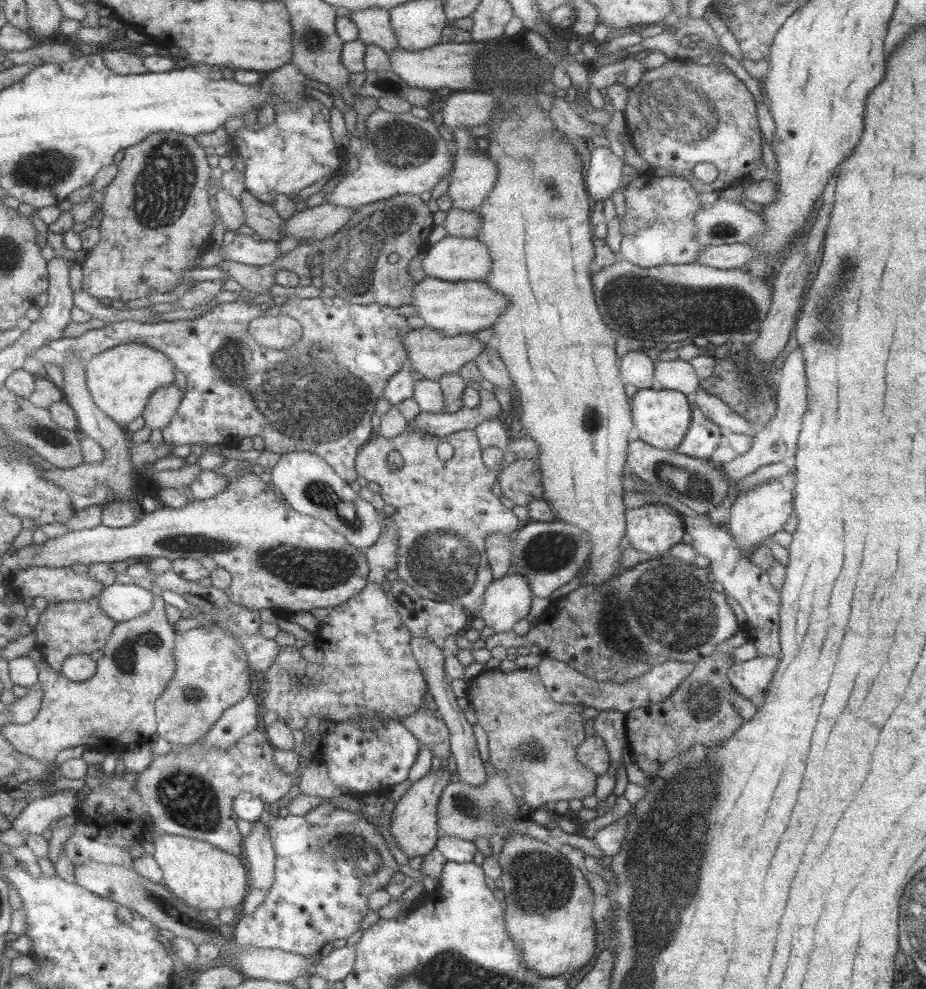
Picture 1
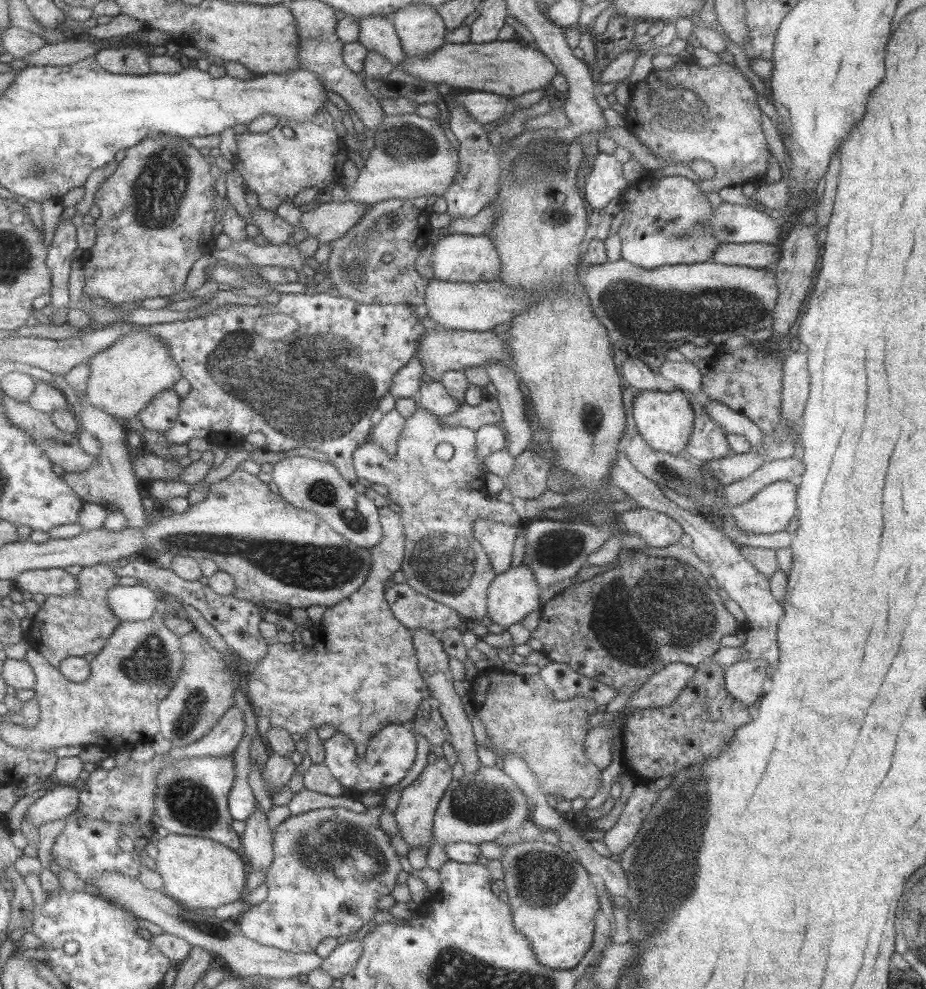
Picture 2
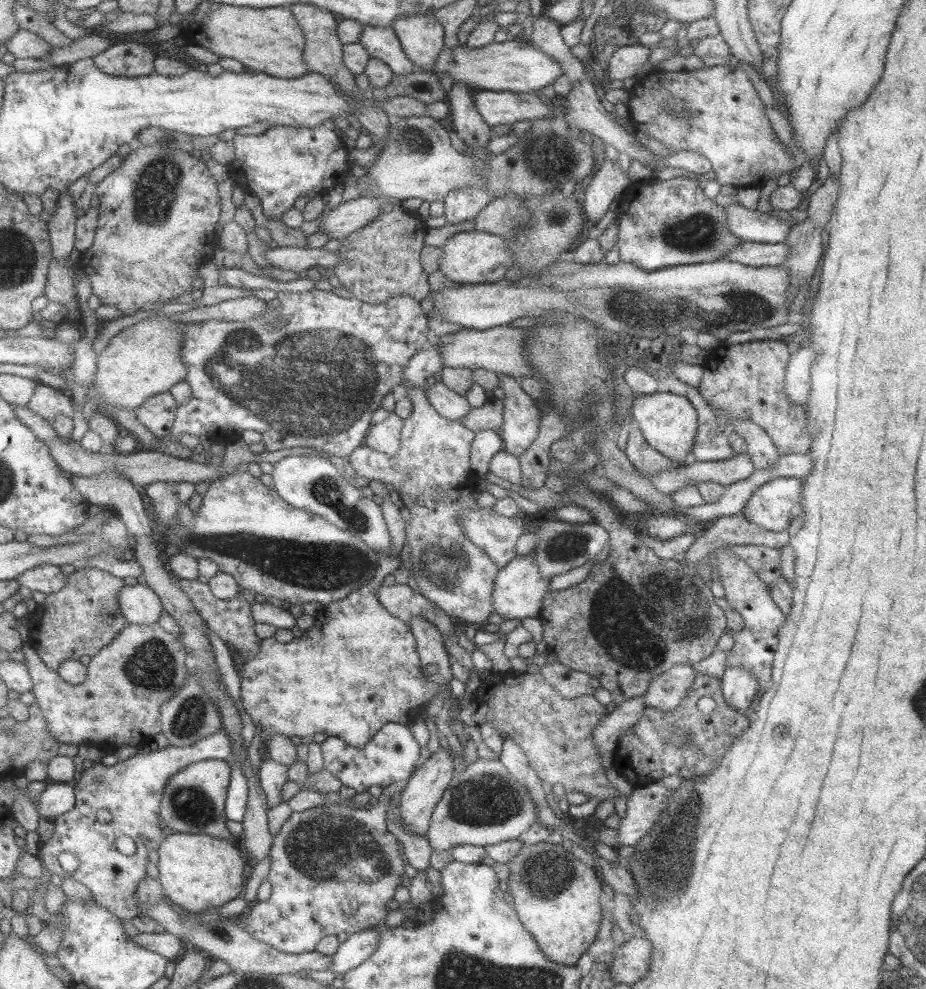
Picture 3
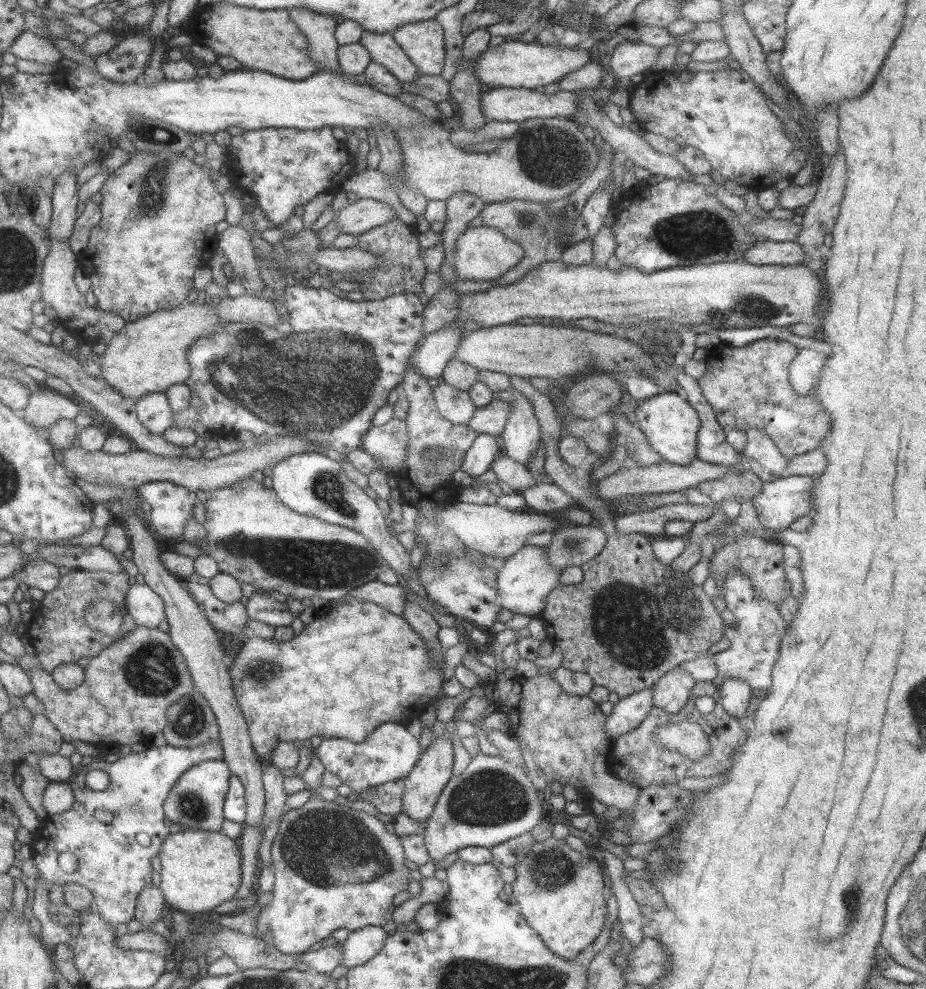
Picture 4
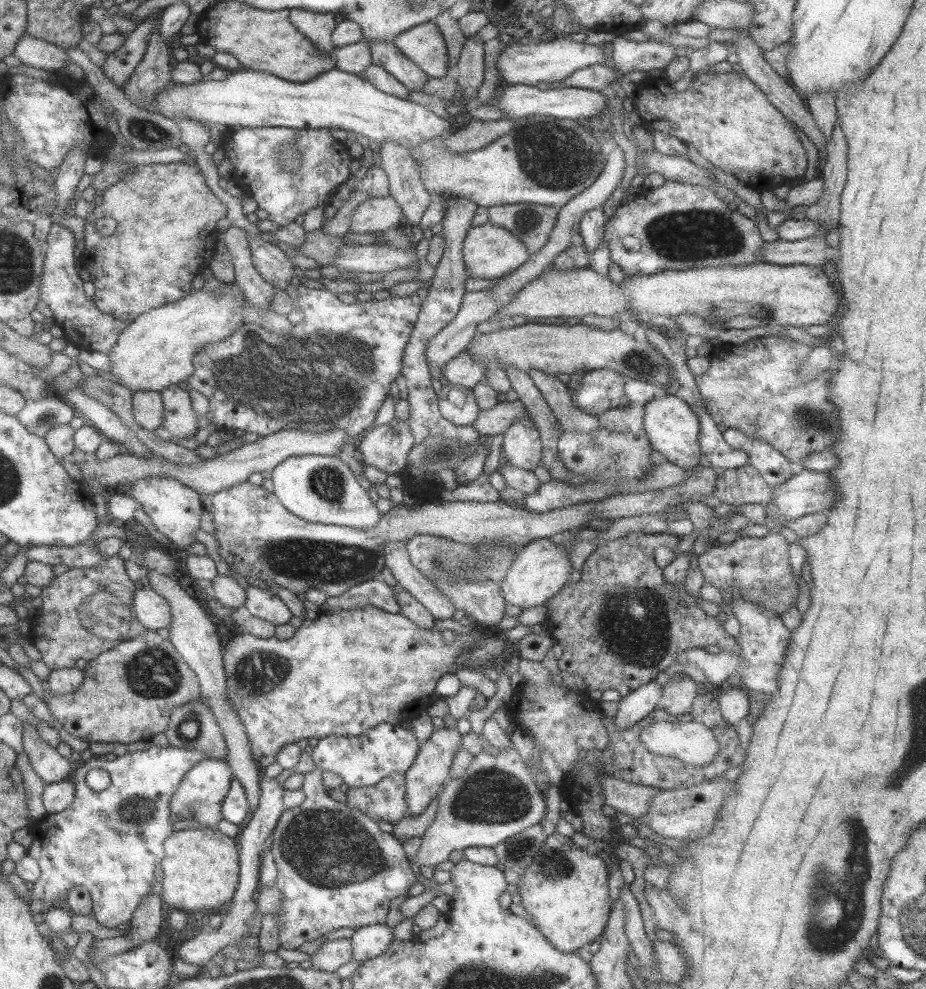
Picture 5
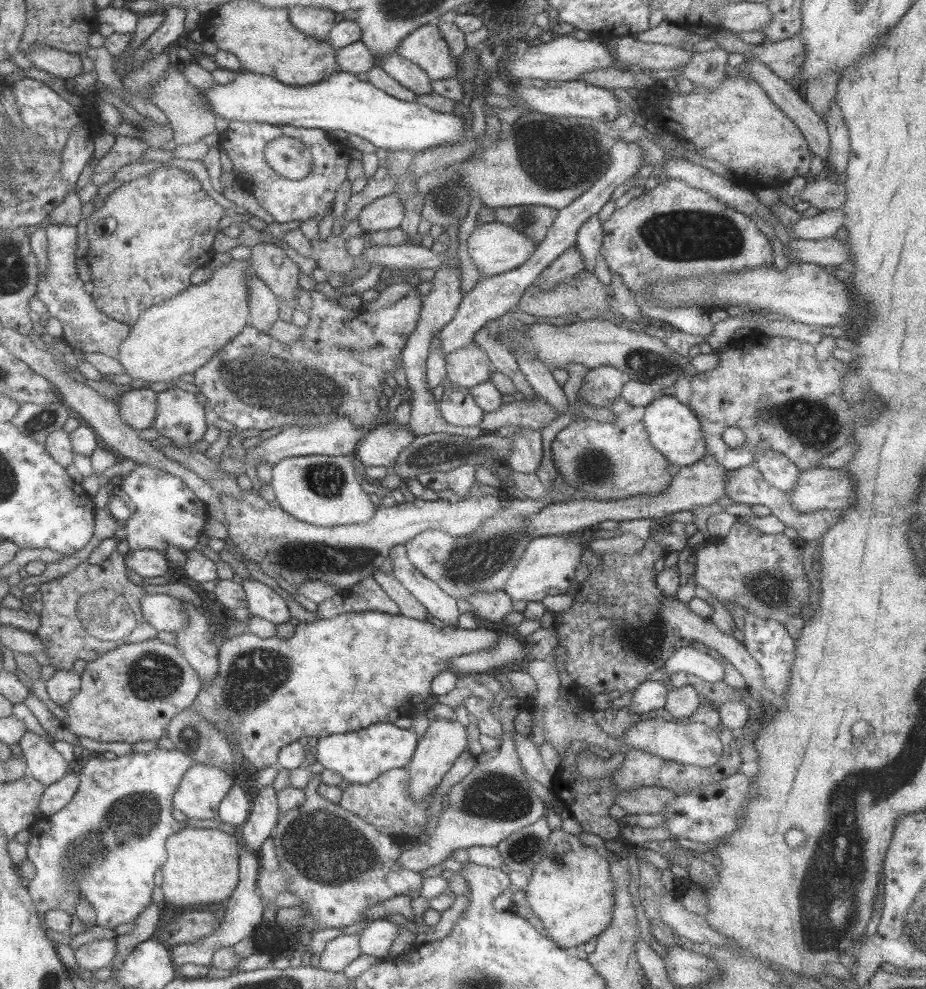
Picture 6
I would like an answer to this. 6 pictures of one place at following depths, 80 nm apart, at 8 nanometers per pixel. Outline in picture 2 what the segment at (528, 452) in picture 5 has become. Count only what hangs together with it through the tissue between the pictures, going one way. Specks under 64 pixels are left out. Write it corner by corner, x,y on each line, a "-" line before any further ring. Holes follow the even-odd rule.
490,362
483,366
489,375
491,384
497,390
497,401
502,420
501,428
505,432
506,450
511,458
524,452
531,441
534,429
529,422
525,398
519,391
517,374
509,365

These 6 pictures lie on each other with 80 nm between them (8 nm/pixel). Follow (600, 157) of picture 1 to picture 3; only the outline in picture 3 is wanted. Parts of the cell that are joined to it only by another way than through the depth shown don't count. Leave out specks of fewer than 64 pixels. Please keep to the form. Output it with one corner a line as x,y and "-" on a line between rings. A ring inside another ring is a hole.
608,159
601,162
599,169
591,174
591,180
583,194
583,218
593,226
601,220
608,211
609,203
616,200
627,187
630,186
627,175
623,173
617,163
610,163

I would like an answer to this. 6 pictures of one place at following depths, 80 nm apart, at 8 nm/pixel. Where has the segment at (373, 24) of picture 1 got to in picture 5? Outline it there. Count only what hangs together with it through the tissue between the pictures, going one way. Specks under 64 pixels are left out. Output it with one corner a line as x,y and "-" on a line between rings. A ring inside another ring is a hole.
393,42
367,43
371,64
384,68
395,77
408,91
419,91
427,82
428,76
411,60
408,60
393,45

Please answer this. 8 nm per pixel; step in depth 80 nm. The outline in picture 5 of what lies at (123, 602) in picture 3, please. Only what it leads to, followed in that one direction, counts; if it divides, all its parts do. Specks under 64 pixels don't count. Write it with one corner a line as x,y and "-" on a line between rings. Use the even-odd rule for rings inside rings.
139,589
135,593
136,617
150,630
170,629
173,622
173,611
167,597
155,589

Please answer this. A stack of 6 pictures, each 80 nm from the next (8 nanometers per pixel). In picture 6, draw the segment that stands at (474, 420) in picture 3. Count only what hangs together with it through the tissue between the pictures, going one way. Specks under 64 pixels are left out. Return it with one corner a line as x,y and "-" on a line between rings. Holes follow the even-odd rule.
537,395
533,400
514,401
501,404
497,410
483,413
479,429
483,433
496,433
501,427
515,426
523,429
541,431
555,418
555,410

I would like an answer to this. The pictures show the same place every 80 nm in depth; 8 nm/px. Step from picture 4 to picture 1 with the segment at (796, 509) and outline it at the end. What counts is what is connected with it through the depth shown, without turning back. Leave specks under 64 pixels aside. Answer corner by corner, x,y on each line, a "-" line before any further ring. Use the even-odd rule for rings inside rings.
771,479
749,492
737,495
729,508
729,520
724,526
725,530
736,542
740,553
748,558
748,552
759,546
758,542
783,530
793,509
792,491
785,489
778,479

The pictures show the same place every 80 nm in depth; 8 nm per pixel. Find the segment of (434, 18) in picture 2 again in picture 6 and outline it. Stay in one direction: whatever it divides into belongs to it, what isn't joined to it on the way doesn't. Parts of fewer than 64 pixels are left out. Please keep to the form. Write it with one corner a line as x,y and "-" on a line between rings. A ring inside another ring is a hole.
430,23
416,28
401,40
395,53
407,61
416,64
431,80
443,80
444,78
456,76
456,61
450,56
449,48
437,25

